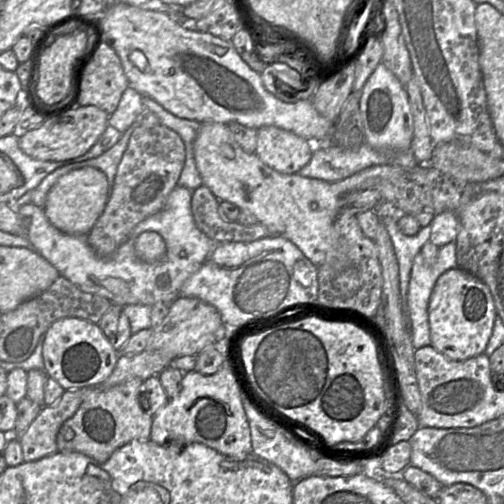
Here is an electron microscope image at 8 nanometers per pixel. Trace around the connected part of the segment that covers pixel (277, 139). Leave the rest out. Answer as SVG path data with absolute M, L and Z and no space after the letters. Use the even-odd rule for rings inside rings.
M276 126L257 131L257 156L270 168L282 174L297 174L312 158L312 142Z

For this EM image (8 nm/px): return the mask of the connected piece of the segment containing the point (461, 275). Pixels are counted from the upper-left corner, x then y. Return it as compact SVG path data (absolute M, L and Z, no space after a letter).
M460 267L444 272L436 281L429 302L431 346L451 360L484 354L497 317L489 287Z

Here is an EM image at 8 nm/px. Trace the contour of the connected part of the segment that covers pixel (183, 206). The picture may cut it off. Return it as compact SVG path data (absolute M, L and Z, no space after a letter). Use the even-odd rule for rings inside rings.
M178 186L169 194L164 207L156 214L137 224L129 238L109 258L101 258L89 246L85 236L69 235L56 229L47 219L43 208L32 211L34 221L25 235L32 249L39 253L59 274L80 290L107 298L112 304L170 305L180 296L188 278L197 272L214 250L217 242L205 235L196 225L192 209L192 190ZM144 232L160 234L166 245L164 260L148 263L137 256L136 239Z

